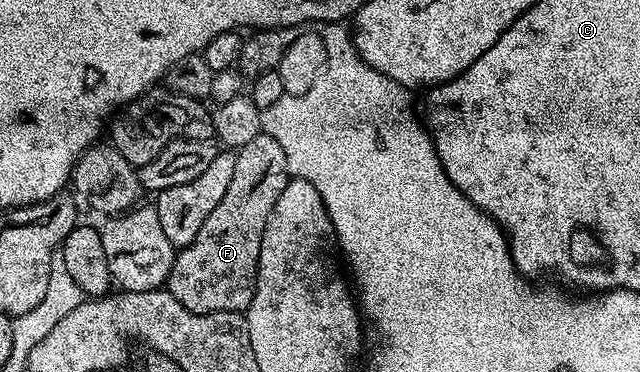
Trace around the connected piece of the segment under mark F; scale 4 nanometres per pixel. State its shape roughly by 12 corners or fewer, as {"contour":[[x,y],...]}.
{"contour":[[279,141],[236,152],[223,201],[176,252],[191,313],[248,312],[267,217],[290,181]]}

